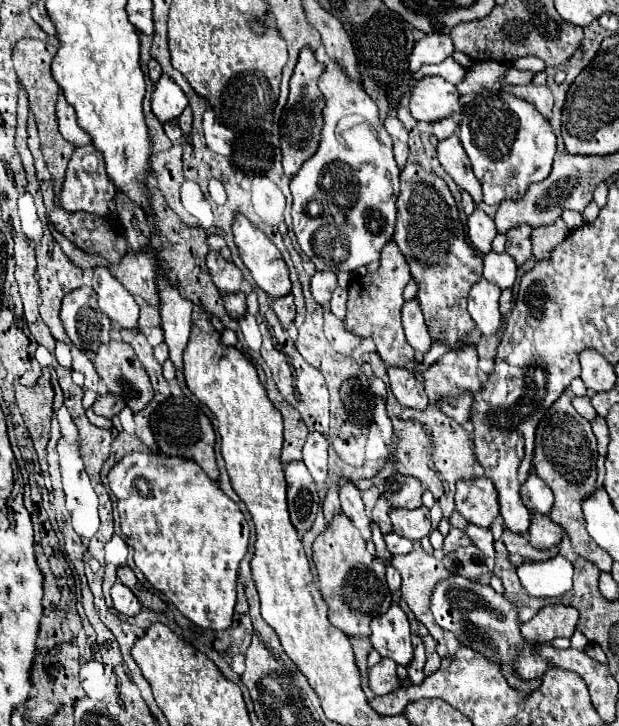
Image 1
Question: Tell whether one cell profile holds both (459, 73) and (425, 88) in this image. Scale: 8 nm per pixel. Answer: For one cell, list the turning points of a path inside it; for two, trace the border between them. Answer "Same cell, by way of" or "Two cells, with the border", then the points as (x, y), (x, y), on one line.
Two cells, with the border (422, 77), (437, 75), (441, 76), (442, 79), (447, 80), (447, 82), (456, 85)

